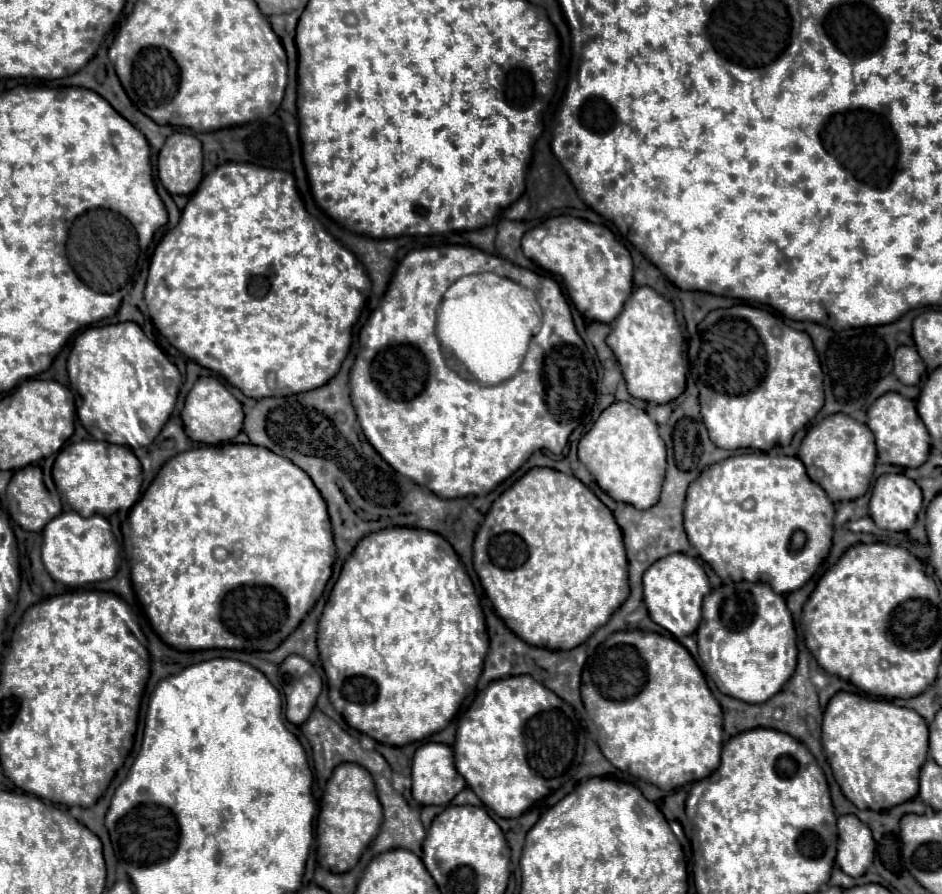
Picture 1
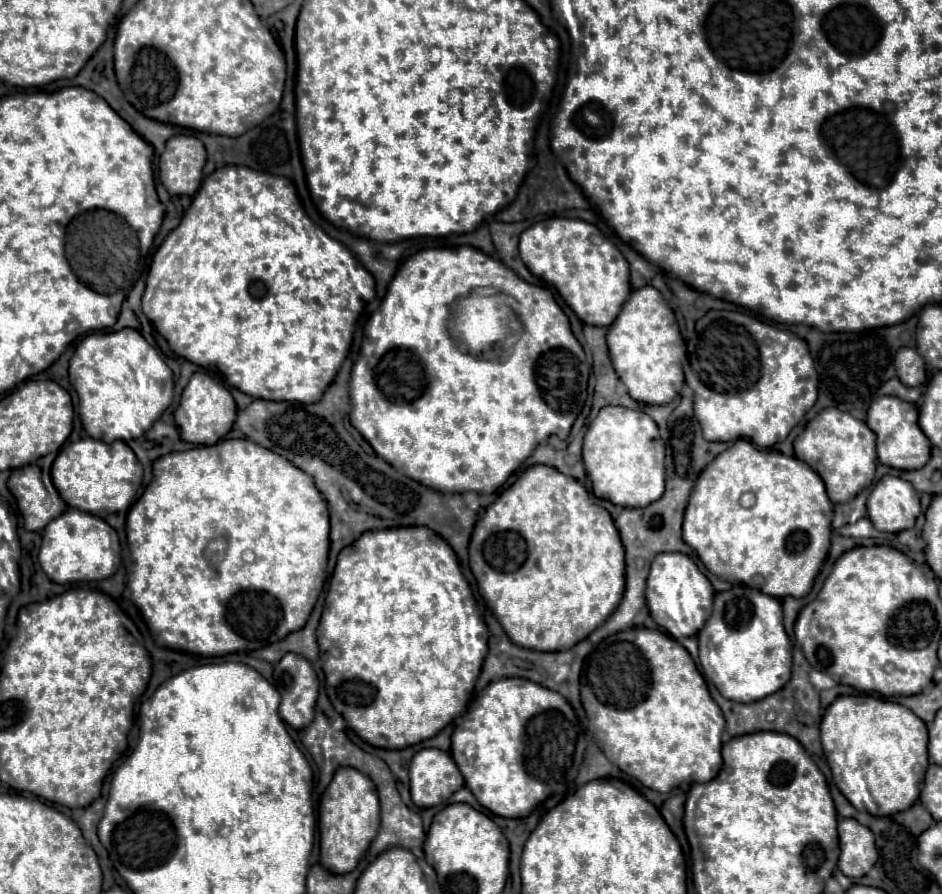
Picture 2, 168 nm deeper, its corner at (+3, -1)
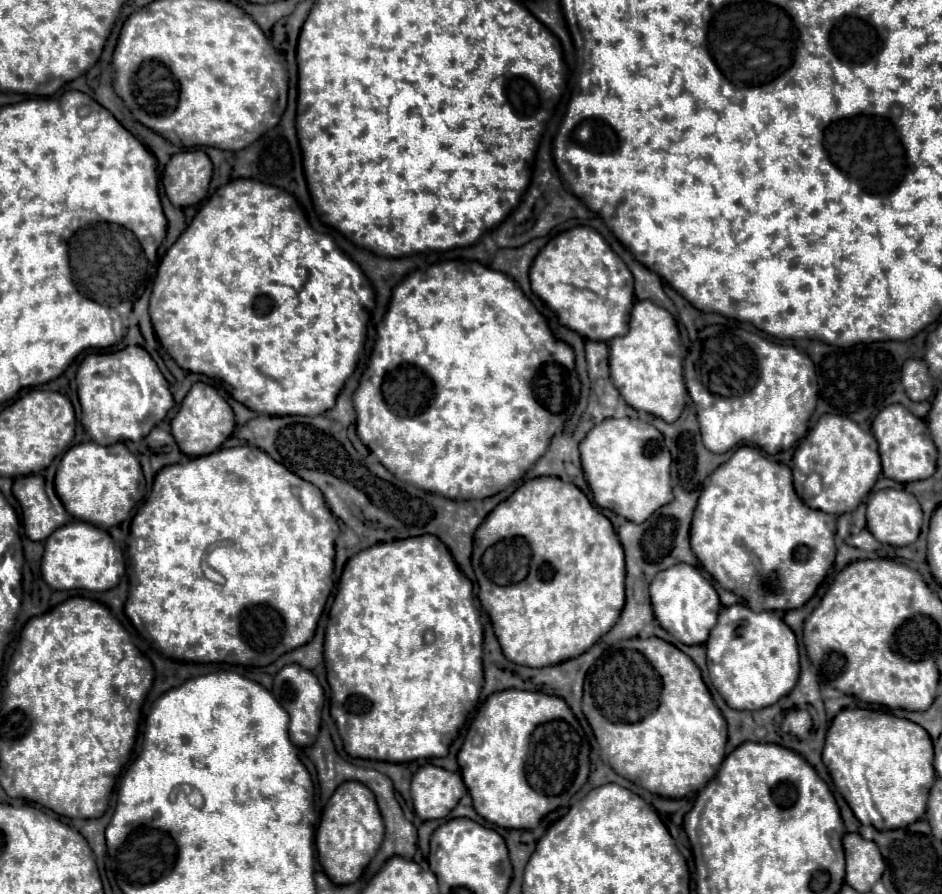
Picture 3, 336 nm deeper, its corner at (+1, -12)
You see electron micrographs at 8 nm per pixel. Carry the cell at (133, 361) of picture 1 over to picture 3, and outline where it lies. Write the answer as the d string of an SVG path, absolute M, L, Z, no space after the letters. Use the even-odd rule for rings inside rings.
M128 346L118 352L88 354L76 372L76 384L82 406L82 426L100 446L142 440L174 406L168 382L164 384L164 376L156 362L140 346Z

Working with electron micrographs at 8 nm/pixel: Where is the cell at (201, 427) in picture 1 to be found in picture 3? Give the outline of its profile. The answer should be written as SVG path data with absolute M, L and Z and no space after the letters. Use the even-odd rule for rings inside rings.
M196 382L186 394L170 426L172 426L172 436L184 454L206 456L206 454L216 452L226 442L226 438L230 438L234 430L234 412L230 404L216 392L214 386L206 382Z

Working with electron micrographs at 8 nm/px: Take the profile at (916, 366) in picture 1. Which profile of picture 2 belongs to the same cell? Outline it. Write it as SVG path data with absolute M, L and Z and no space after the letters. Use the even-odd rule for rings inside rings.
M910 347L898 349L896 359L894 359L894 365L896 365L898 379L906 387L924 385L924 381L926 381L926 367L924 367L922 357L914 349L910 349Z

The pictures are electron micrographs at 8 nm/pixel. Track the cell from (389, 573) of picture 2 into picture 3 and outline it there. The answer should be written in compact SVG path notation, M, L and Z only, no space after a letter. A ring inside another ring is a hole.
M424 534L418 538L380 542L380 544L374 544L370 548L354 554L346 562L344 572L340 576L338 598L334 598L334 604L330 608L326 640L324 640L327 679L330 690L332 690L330 714L338 724L338 732L344 732L344 736L342 736L344 750L354 758L384 760L384 762L412 762L418 758L446 756L448 746L458 736L460 726L464 726L465 722L470 724L477 712L480 688L482 688L482 680L484 680L484 674L482 674L483 642L484 632L479 610L475 608L474 600L472 600L472 582L460 572L452 554L436 536Z

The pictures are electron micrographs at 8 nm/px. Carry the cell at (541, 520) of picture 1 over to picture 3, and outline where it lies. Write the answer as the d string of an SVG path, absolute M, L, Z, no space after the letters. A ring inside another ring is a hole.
M540 476L540 478L532 478L528 482L524 482L510 498L506 498L504 502L500 502L490 514L488 518L480 524L480 528L474 534L474 554L472 554L472 566L474 566L474 574L480 586L478 598L482 608L488 612L492 626L494 626L494 634L502 646L502 652L508 660L522 664L522 666L532 666L532 668L544 668L544 666L552 666L552 664L560 664L564 660L576 658L580 654L584 654L600 636L604 636L620 618L620 612L624 608L624 578L626 578L626 566L624 566L624 550L622 544L618 542L618 536L610 524L610 520L606 516L602 516L586 498L586 494L582 494L574 484L570 482L562 482L560 478L552 478L552 476Z

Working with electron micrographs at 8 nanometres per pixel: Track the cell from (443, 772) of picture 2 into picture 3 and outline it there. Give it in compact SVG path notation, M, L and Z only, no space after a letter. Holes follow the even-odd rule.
M422 766L412 776L412 800L414 810L422 820L446 818L460 802L466 786L458 772L444 770L440 766Z

